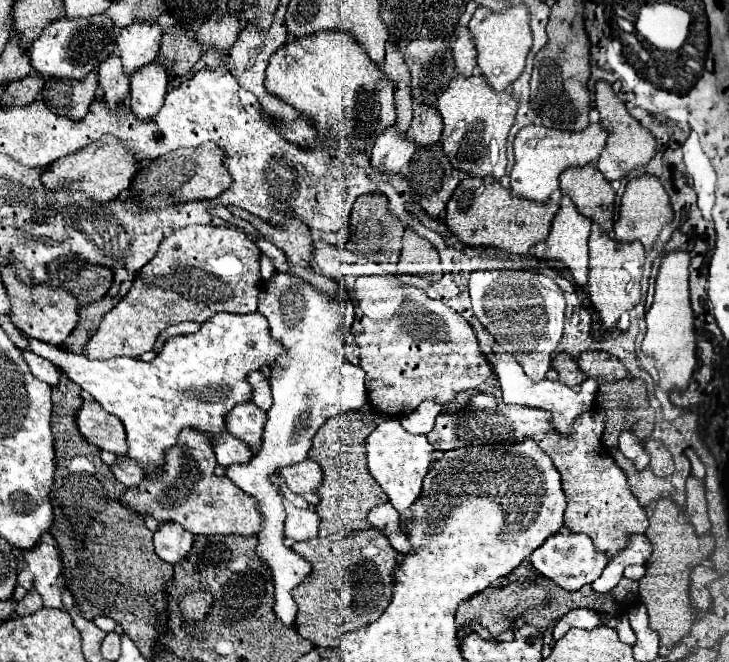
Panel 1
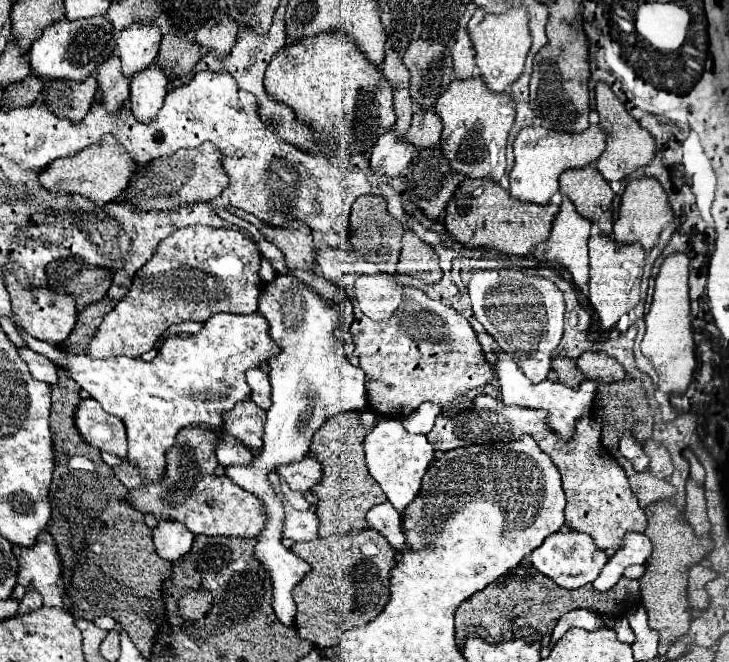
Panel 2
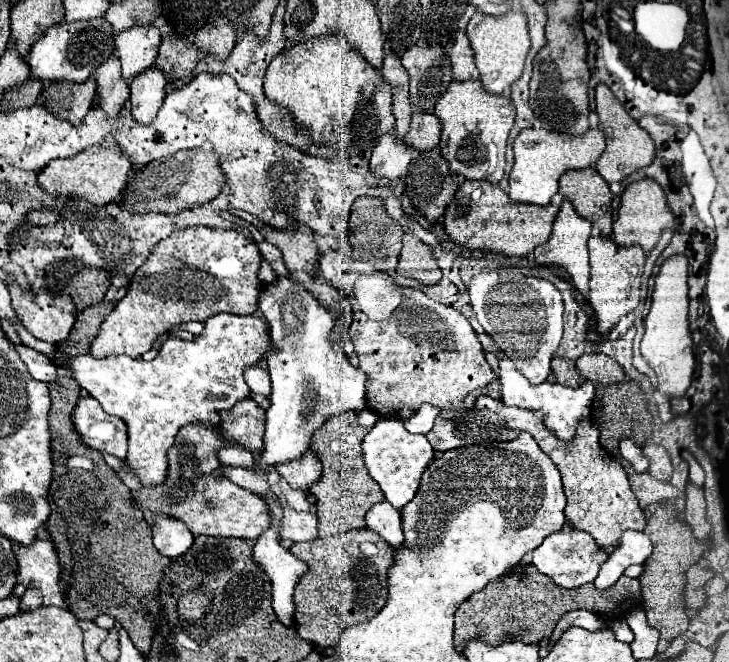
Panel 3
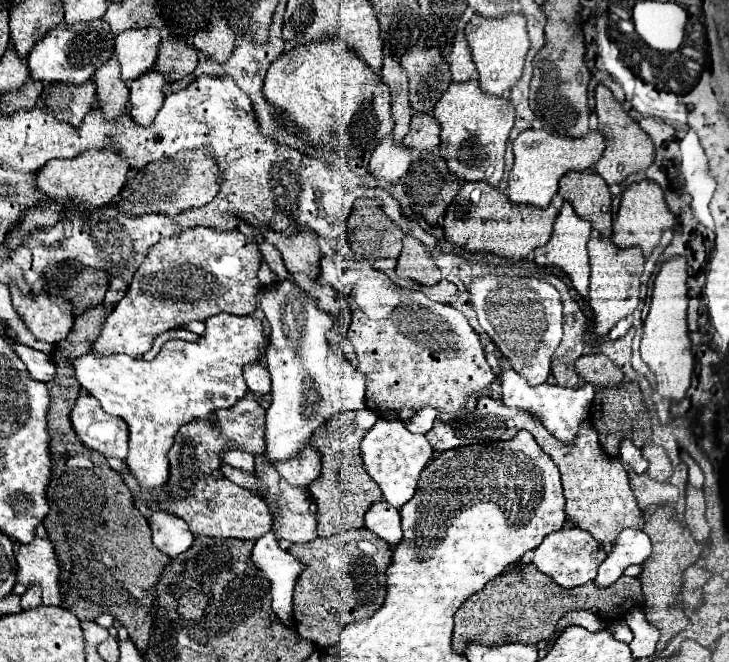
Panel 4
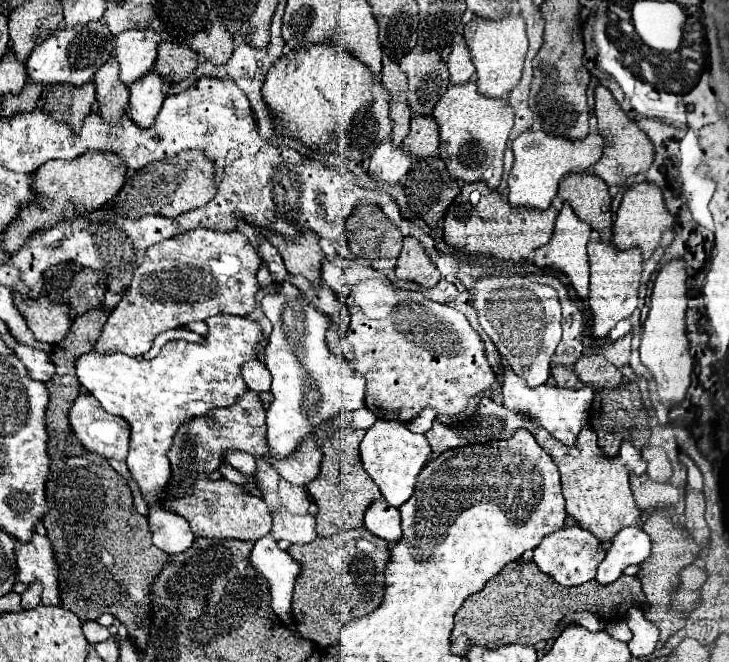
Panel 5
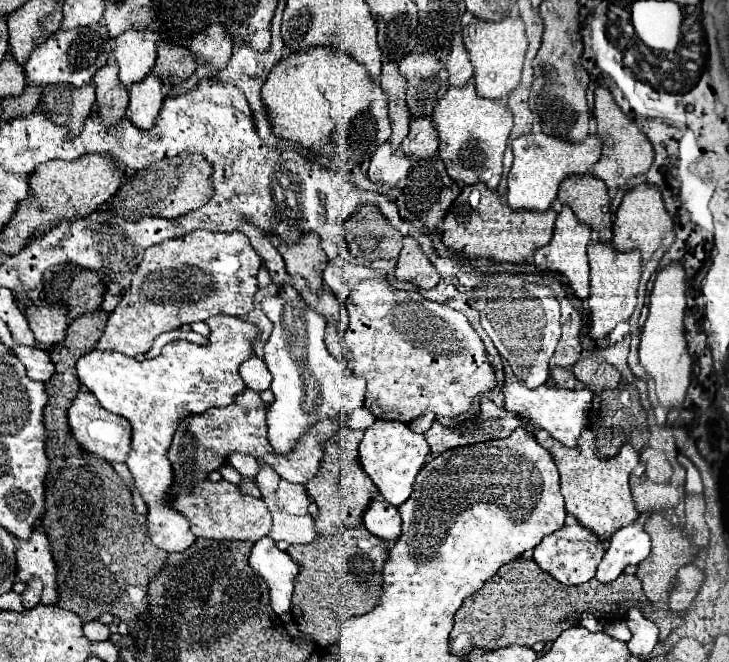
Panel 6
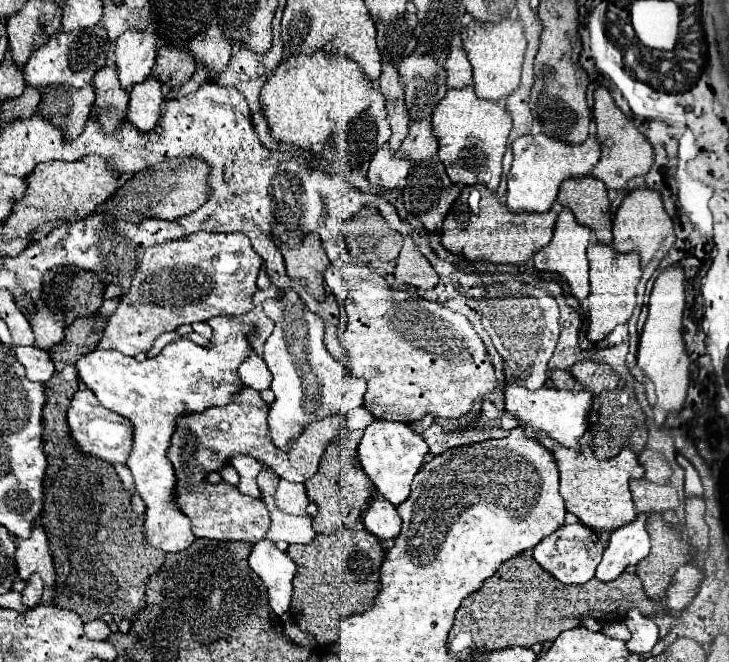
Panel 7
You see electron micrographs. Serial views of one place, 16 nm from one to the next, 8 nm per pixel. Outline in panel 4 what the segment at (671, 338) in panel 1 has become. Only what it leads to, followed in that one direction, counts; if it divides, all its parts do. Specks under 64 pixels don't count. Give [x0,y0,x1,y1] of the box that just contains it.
[640,256,694,400]

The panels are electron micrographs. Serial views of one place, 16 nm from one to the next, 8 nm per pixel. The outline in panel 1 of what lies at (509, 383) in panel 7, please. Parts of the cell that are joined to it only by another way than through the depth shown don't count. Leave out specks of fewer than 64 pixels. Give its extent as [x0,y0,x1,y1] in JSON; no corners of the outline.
[484,342,598,434]

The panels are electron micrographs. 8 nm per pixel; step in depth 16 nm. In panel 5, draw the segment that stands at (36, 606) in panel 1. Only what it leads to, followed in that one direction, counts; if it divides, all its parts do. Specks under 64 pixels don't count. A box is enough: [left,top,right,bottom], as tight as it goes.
[22,582,40,610]

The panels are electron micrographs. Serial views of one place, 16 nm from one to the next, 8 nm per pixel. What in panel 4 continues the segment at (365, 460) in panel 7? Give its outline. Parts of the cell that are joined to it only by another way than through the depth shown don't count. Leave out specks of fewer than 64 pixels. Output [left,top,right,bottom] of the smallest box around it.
[362,418,434,510]

